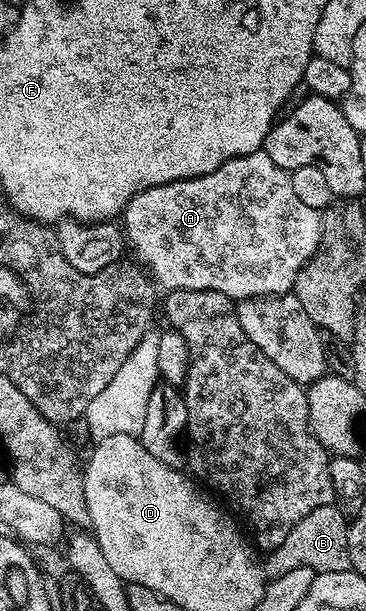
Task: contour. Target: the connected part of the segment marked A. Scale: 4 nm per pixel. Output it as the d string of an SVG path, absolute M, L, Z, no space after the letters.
M258 151L239 155L207 175L139 191L123 214L128 248L137 252L136 260L165 291L219 291L234 302L290 292L299 271L321 246L323 228L320 211L297 194L289 177L286 170L271 163L271 155Z

